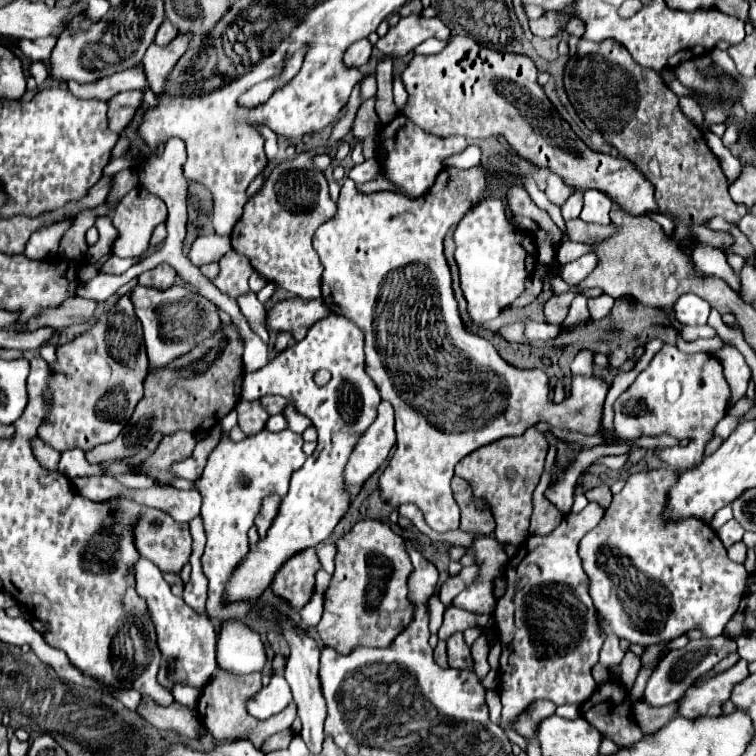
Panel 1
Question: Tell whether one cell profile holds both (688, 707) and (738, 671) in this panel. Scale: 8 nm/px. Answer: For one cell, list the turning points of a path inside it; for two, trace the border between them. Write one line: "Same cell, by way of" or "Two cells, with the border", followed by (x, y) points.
Same cell, by way of (714, 683)

